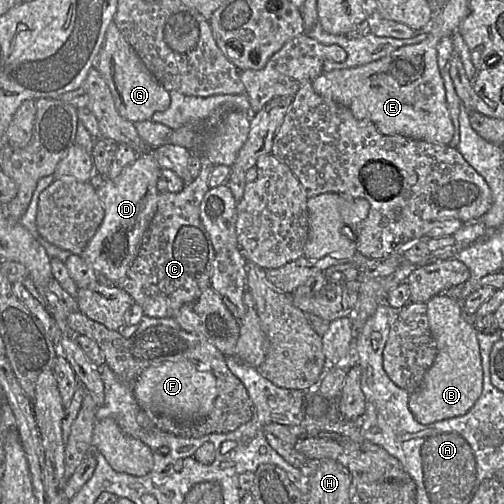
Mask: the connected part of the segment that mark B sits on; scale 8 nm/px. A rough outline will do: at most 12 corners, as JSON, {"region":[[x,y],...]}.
{"region":[[463,303],[426,304],[437,355],[408,406],[419,423],[462,416],[483,390]]}

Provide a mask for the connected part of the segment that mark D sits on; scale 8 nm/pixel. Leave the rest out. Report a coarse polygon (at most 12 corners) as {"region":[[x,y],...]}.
{"region":[[152,152],[96,192],[105,215],[81,258],[122,280],[159,199]]}

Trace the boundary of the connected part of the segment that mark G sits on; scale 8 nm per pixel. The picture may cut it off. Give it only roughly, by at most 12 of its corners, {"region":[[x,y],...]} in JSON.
{"region":[[113,21],[95,67],[123,118],[137,123],[170,107]]}

